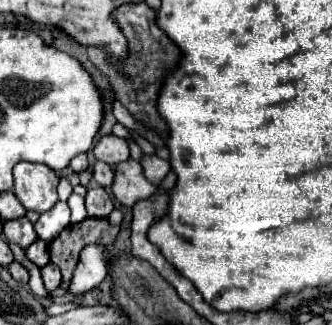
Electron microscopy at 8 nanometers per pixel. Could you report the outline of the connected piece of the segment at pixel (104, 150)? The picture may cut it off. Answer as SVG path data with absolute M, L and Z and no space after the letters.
M107 135L95 145L93 153L99 161L105 161L107 165L115 167L115 165L129 159L129 143L125 139L115 137L115 135Z

